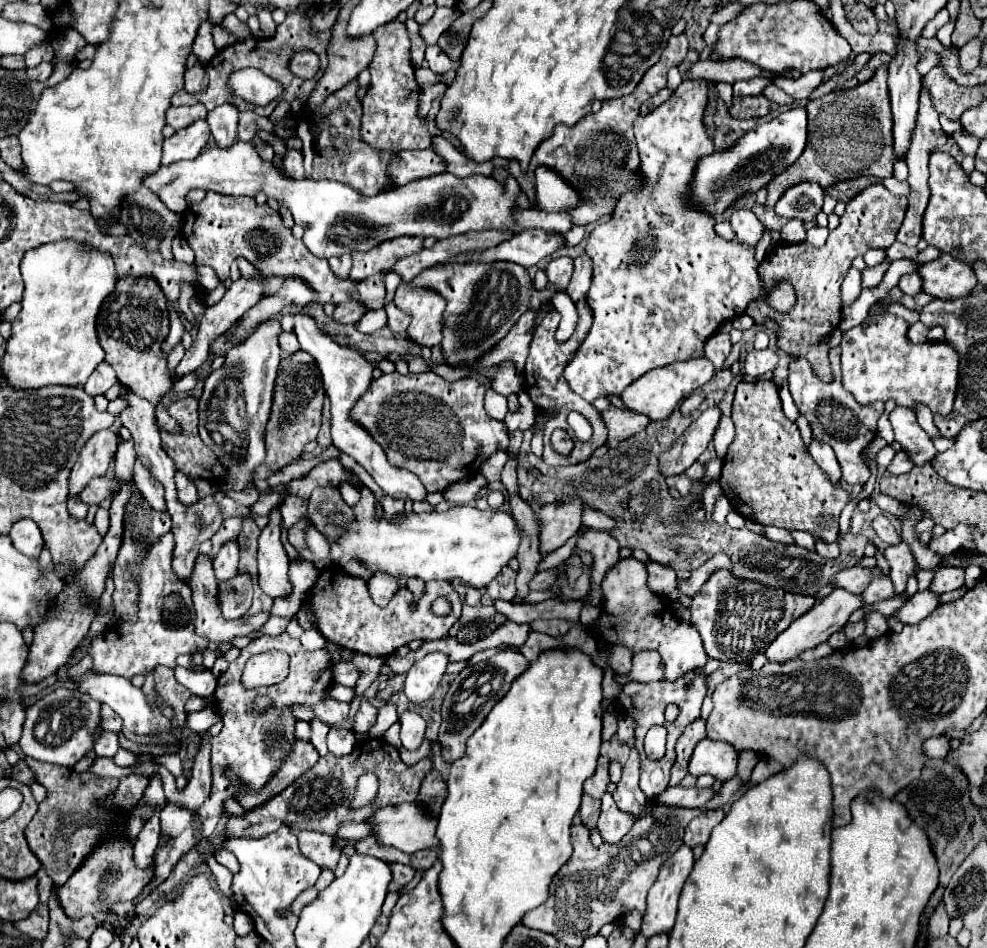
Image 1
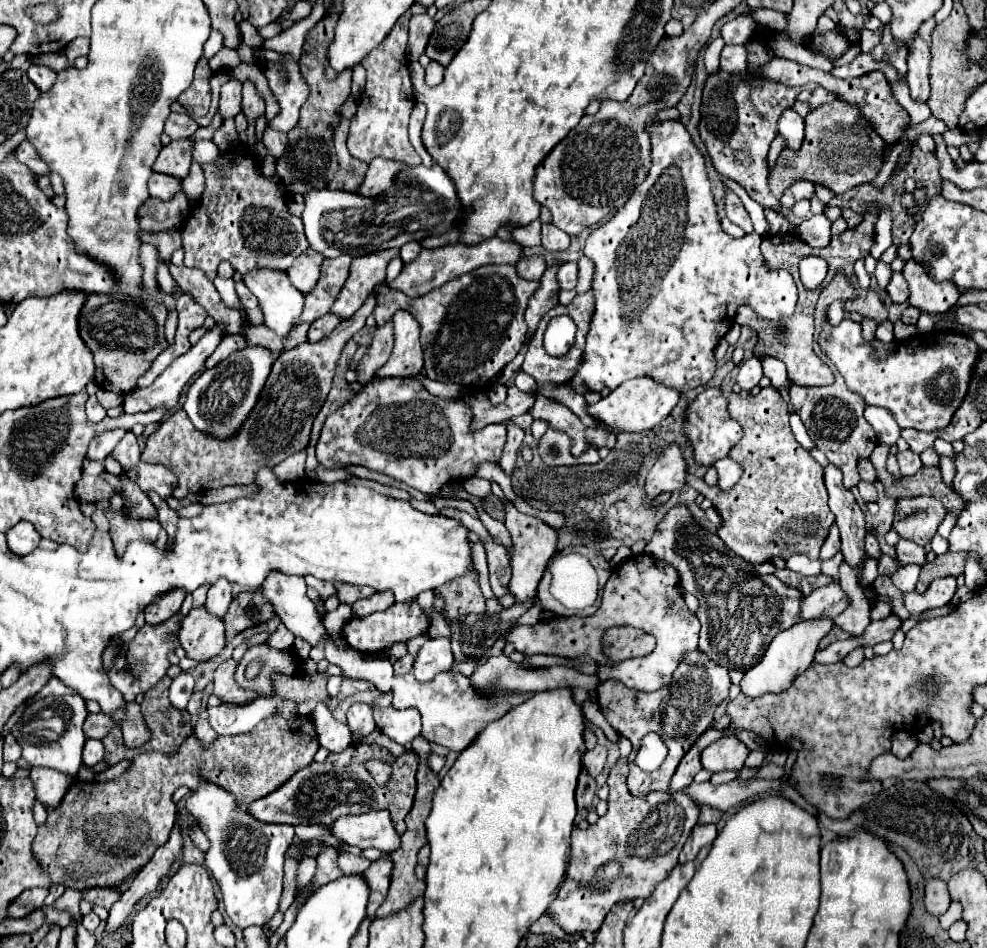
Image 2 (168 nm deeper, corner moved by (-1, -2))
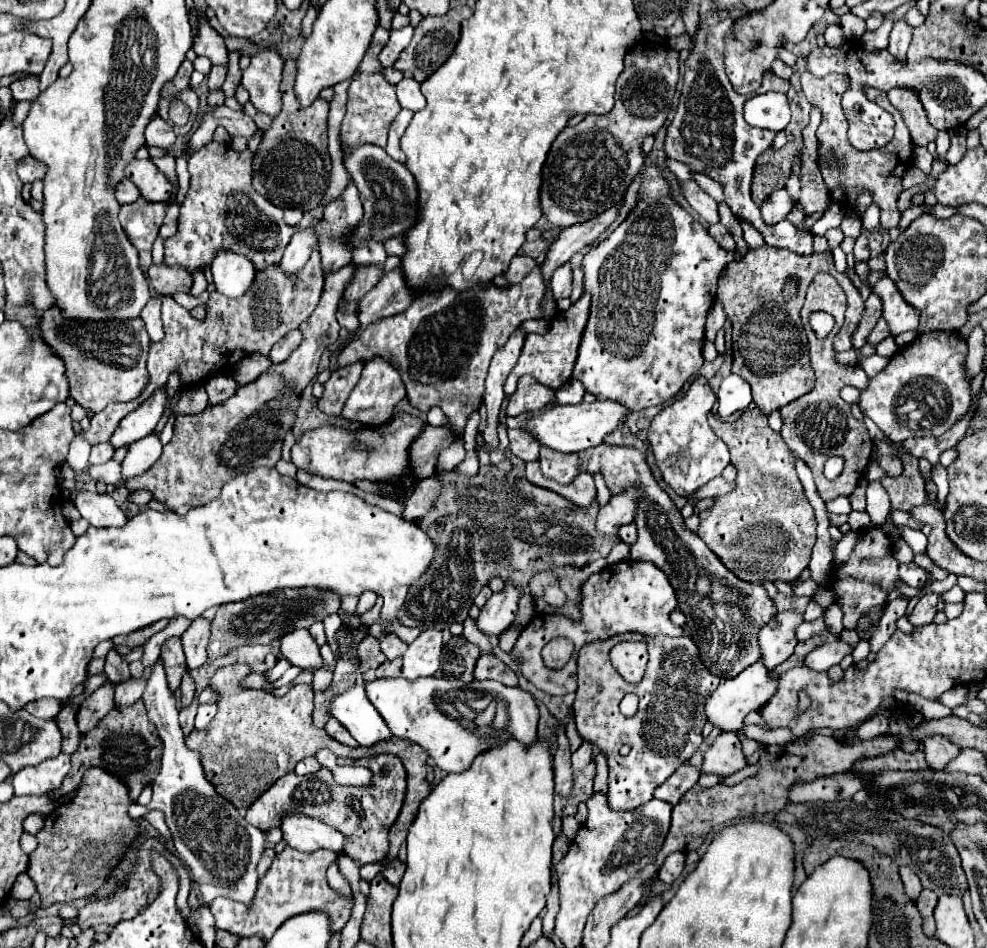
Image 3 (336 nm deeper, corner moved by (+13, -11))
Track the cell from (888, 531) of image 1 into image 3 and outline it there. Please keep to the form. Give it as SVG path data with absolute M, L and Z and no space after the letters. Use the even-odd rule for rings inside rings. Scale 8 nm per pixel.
M914 562L900 564L900 576L902 576L902 580L904 580L908 586L914 586L914 588L922 588L922 586L928 582L926 570L922 570L920 566L916 566Z

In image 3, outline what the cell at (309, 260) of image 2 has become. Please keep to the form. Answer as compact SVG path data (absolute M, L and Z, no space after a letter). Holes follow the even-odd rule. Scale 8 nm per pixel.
M308 226L304 230L298 230L292 236L292 240L286 246L284 256L282 256L280 266L284 268L284 272L286 274L296 274L306 264L306 260L310 258L310 252L314 250L316 244L318 244L316 226Z

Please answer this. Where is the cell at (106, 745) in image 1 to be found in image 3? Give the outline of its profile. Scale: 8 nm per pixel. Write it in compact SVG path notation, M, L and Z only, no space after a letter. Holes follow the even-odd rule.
M58 754L40 762L38 766L26 766L12 776L16 796L42 796L60 788L60 782L70 770L70 756Z

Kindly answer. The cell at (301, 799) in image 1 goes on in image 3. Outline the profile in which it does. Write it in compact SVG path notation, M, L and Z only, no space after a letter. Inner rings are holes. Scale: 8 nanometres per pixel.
M376 754L370 758L354 760L352 764L366 766L372 772L370 788L358 788L358 786L338 786L332 778L332 772L328 768L322 768L316 774L298 776L294 772L282 776L274 786L270 786L250 808L246 814L246 820L260 828L278 828L280 826L280 814L286 810L294 810L312 818L318 818L338 832L342 832L348 838L346 848L342 850L348 858L358 862L360 866L368 862L380 862L388 854L388 830L396 822L400 808L404 804L406 796L406 768L394 754ZM382 766L390 766L390 772L382 776Z

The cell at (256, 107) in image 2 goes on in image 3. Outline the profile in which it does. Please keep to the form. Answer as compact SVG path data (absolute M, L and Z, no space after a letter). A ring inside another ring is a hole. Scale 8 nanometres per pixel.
M206 18L200 20L200 30L194 40L194 52L212 60L212 64L228 64L228 50L224 46L224 38L214 32Z

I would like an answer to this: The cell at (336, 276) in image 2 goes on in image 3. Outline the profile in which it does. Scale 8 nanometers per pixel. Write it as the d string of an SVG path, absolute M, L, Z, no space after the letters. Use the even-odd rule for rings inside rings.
M314 248L310 260L298 274L294 276L284 276L278 274L278 266L266 266L266 270L256 270L256 278L250 286L250 290L238 298L226 298L218 292L212 292L206 302L206 318L198 322L196 318L190 316L188 310L178 306L170 296L162 298L162 320L164 320L164 332L166 336L150 344L148 350L148 374L150 374L150 384L146 390L136 398L126 404L110 404L106 410L96 414L90 420L90 428L82 432L82 436L90 442L108 442L112 432L116 430L118 422L132 410L136 410L150 394L156 390L164 388L168 382L168 376L176 372L180 376L180 386L200 386L206 382L210 376L216 376L224 372L224 366L234 368L242 358L250 354L268 354L270 348L284 338L290 330L298 328L300 322L304 322L314 308L318 306L320 294L324 286L324 274L320 266L320 254Z

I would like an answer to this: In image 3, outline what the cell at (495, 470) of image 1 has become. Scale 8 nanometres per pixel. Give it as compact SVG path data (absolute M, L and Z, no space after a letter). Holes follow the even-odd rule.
M506 584L504 592L492 594L492 598L486 602L480 616L476 618L478 630L488 636L500 636L514 622L520 596L522 590L514 588L512 584Z

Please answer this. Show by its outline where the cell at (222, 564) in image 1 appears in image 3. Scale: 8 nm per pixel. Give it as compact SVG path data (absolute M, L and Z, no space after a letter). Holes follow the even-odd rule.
M196 618L190 628L182 634L182 646L186 654L186 666L188 670L200 668L206 664L206 644L210 638L210 622L204 618Z

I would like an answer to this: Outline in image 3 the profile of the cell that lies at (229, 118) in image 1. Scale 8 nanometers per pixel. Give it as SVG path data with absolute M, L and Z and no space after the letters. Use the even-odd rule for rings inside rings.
M214 64L212 70L210 70L210 74L208 74L208 88L210 88L210 90L220 88L222 82L224 82L224 78L226 78L226 72L228 72L226 66L222 66L222 64L220 64L220 66Z

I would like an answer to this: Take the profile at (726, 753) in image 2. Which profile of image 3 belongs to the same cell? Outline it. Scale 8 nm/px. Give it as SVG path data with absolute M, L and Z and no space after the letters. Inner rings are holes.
M720 734L718 740L708 748L702 764L702 772L730 776L742 770L748 764L746 756L742 754L742 744L736 734Z

